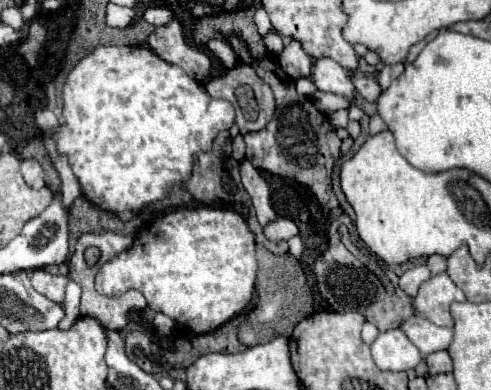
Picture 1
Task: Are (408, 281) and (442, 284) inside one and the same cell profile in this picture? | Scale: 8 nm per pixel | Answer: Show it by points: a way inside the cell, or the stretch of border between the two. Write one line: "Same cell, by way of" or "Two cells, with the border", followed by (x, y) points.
Two cells, with the border (412, 299), (415, 296), (417, 296), (418, 291), (420, 291), (420, 287), (427, 280), (429, 280), (429, 278), (432, 278), (432, 275)

